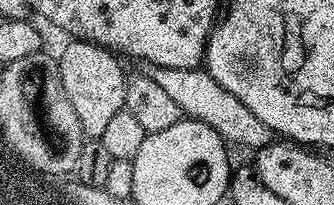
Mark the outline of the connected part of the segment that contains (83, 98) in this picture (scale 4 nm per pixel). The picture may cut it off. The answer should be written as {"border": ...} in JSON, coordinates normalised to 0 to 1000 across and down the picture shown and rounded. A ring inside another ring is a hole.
{"border":[[[228,190],[204,210],[210,220],[177,259],[189,444],[201,444],[201,483],[213,483],[225,561],[237,561],[237,620],[254,644],[257,673],[299,678],[326,585],[374,527],[380,356],[362,341],[365,302],[308,224]]]}

